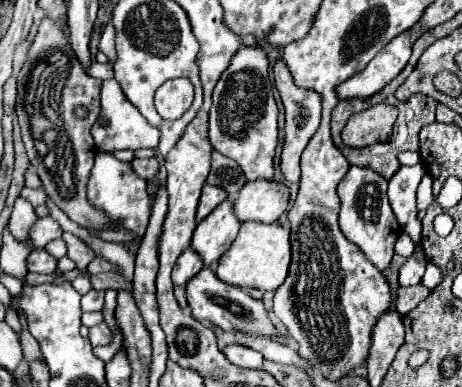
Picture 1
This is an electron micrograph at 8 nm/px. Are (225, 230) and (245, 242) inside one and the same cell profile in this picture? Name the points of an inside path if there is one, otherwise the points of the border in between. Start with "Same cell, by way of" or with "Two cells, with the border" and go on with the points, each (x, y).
Two cells, with the border (215, 267), (219, 258), (229, 250), (235, 238), (237, 238), (242, 223)

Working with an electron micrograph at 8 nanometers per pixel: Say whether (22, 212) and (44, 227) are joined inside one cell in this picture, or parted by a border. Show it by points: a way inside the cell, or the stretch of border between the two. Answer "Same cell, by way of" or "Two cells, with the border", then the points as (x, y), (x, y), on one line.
Two cells, with the border (28, 242), (29, 228), (32, 225), (34, 225), (35, 220), (38, 218)

